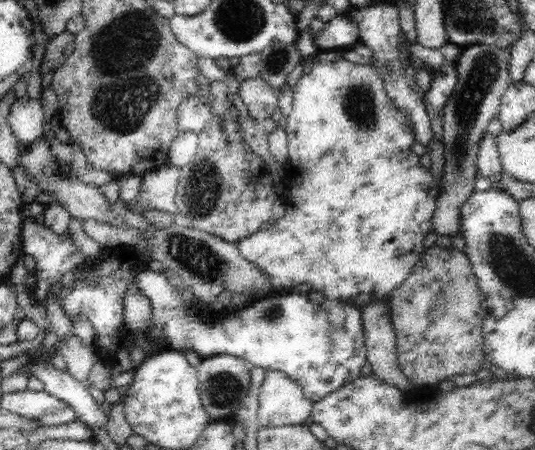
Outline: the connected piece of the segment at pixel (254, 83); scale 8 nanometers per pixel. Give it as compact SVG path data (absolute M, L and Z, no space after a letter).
M257 75L240 83L240 96L253 119L262 121L271 117L279 108L274 88Z

